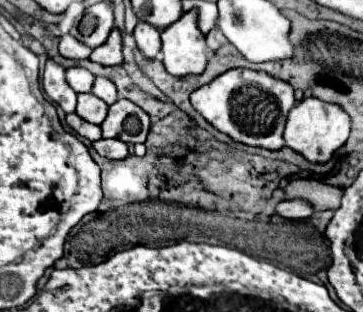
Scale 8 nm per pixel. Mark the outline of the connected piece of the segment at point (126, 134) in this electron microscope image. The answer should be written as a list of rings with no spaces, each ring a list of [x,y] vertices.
[[[117,100],[109,106],[109,114],[101,124],[101,132],[103,138],[119,138],[125,144],[139,144],[147,138],[149,118],[143,110],[139,110],[139,106],[127,100]]]

